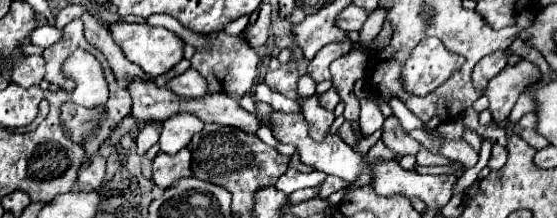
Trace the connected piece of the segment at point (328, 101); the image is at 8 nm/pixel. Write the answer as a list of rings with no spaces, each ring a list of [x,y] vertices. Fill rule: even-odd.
[[[334,87],[320,95],[320,103],[322,103],[326,109],[330,109],[330,111],[334,111],[334,107],[338,105],[338,101],[340,101],[340,97],[338,97],[338,93],[336,93]]]

